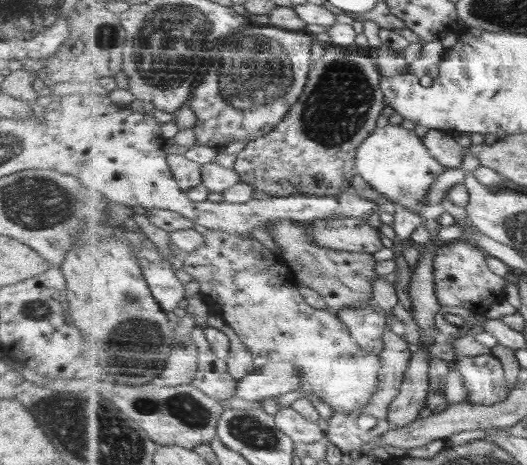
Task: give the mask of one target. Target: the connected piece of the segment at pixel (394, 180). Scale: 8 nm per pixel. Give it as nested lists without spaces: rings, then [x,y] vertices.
[[[390,125],[378,128],[361,146],[357,156],[359,175],[368,180],[378,191],[384,192],[401,208],[412,208],[420,216],[430,195],[434,183],[449,167],[432,156],[425,145],[424,137],[419,137],[414,130],[405,129],[402,125]]]

